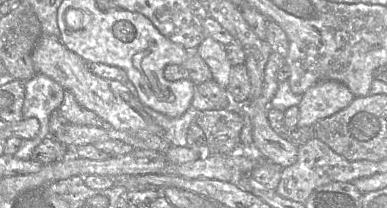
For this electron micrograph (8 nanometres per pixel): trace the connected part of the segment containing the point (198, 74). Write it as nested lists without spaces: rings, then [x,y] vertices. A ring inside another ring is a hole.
[[[187,50],[186,58],[181,64],[167,65],[163,75],[169,81],[189,80],[196,86],[212,80],[209,67],[195,50]]]

